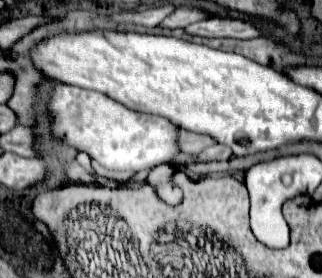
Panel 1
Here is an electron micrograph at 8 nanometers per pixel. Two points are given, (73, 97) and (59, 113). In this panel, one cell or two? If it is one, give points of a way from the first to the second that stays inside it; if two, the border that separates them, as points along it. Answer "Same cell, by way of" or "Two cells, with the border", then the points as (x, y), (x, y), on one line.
Same cell, by way of (61, 109)

